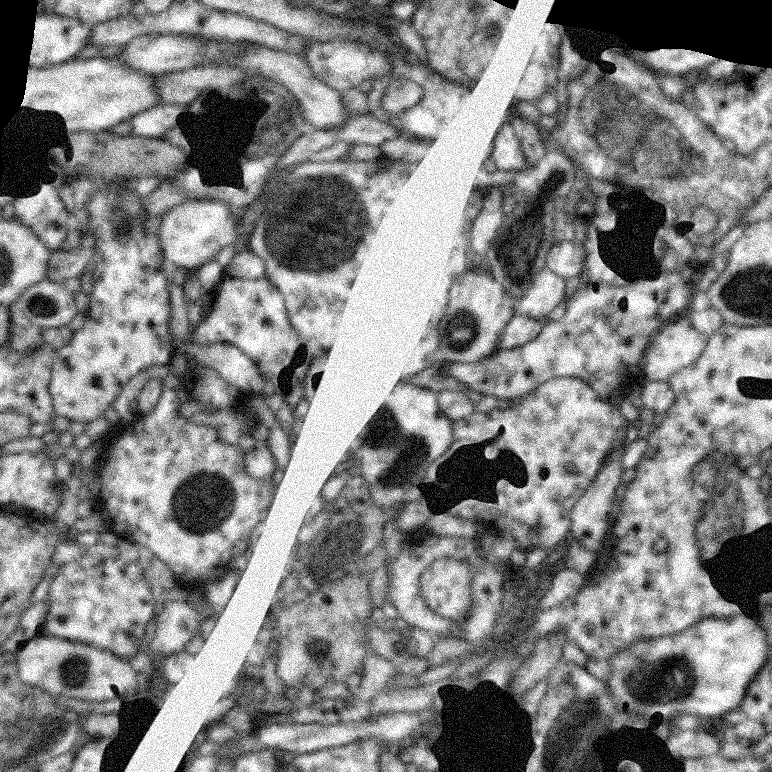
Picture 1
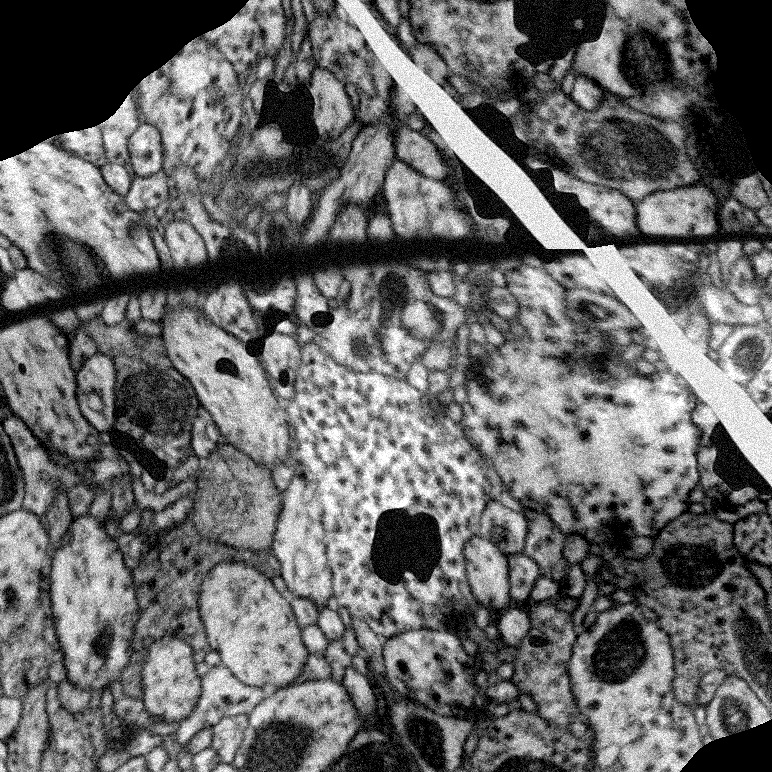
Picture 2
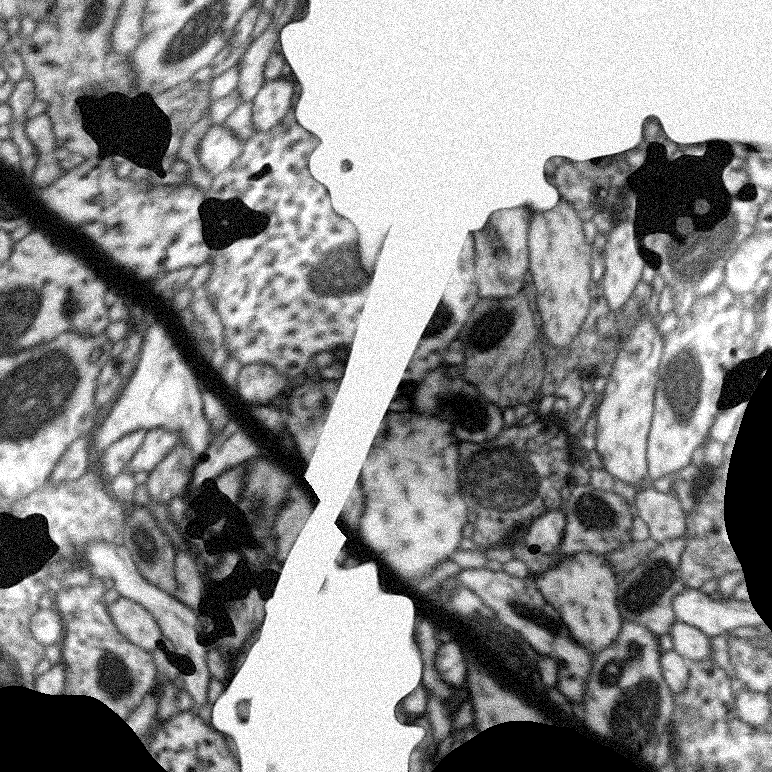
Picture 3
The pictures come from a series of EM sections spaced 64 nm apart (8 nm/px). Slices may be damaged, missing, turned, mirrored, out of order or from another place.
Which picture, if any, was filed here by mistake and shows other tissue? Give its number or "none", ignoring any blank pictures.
1

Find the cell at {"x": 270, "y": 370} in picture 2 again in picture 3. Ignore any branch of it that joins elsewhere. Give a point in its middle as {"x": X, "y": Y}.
{"x": 257, "y": 386}

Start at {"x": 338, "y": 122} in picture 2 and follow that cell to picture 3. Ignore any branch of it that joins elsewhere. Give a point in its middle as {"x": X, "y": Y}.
{"x": 134, "y": 623}

